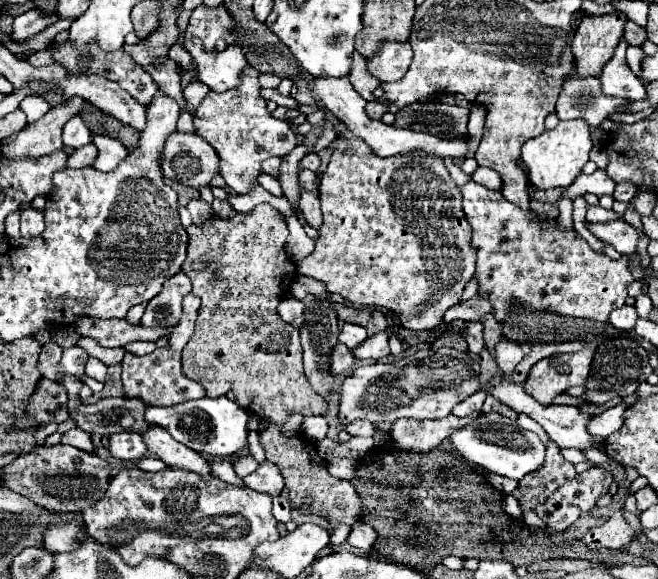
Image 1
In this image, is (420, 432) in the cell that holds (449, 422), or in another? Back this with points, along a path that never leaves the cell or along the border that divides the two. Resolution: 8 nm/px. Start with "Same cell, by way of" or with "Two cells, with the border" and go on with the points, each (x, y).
Same cell, by way of (435, 434)

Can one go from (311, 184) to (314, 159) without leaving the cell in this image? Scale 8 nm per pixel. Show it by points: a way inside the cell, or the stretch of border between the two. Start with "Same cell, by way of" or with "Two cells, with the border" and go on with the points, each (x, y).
Two cells, with the border (299, 167), (311, 170), (312, 172), (316, 172)

